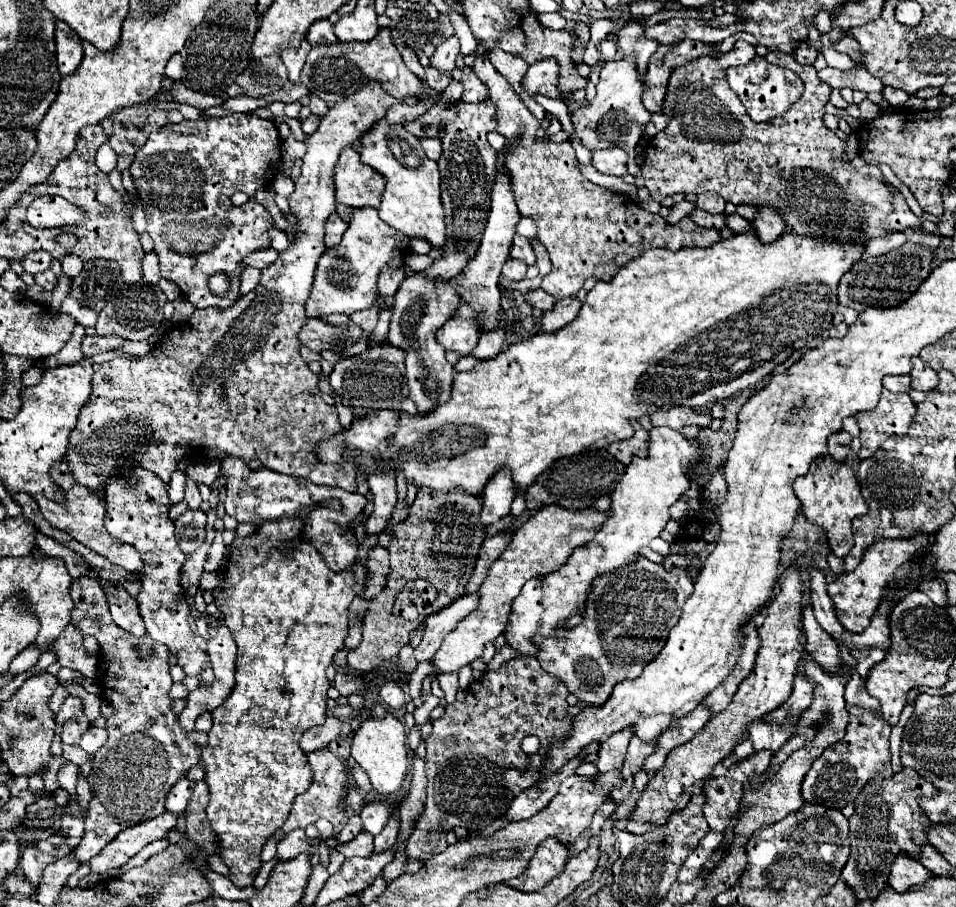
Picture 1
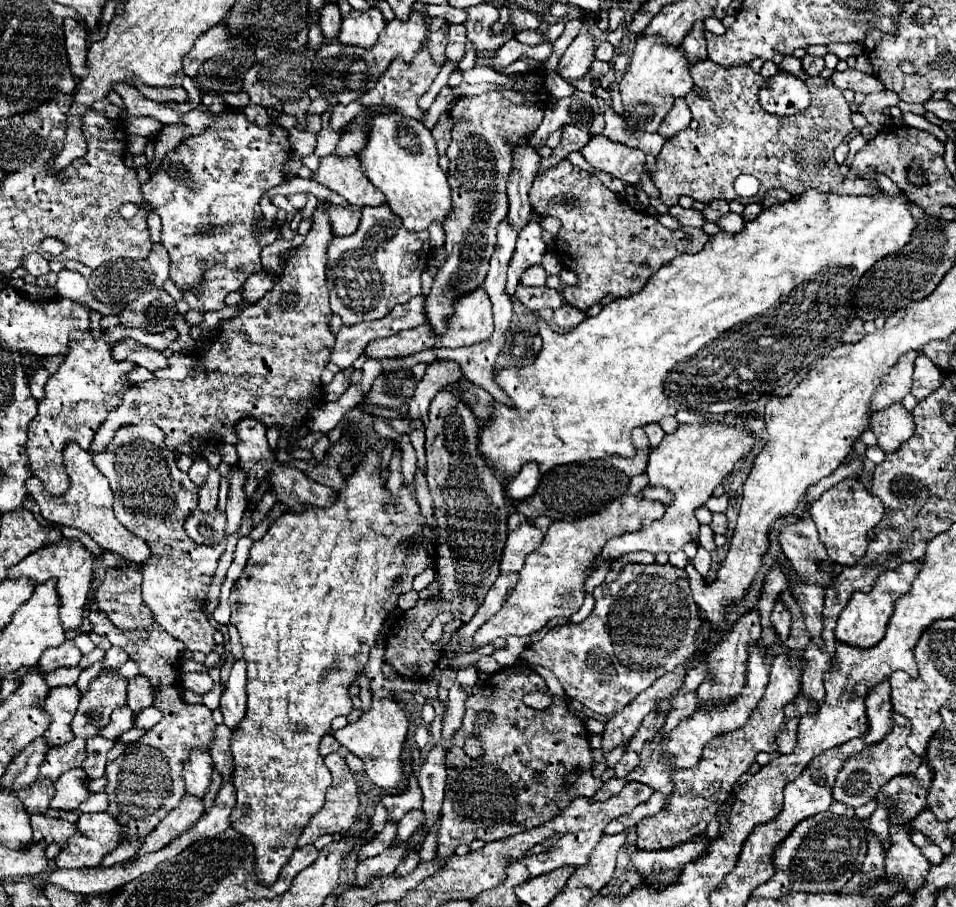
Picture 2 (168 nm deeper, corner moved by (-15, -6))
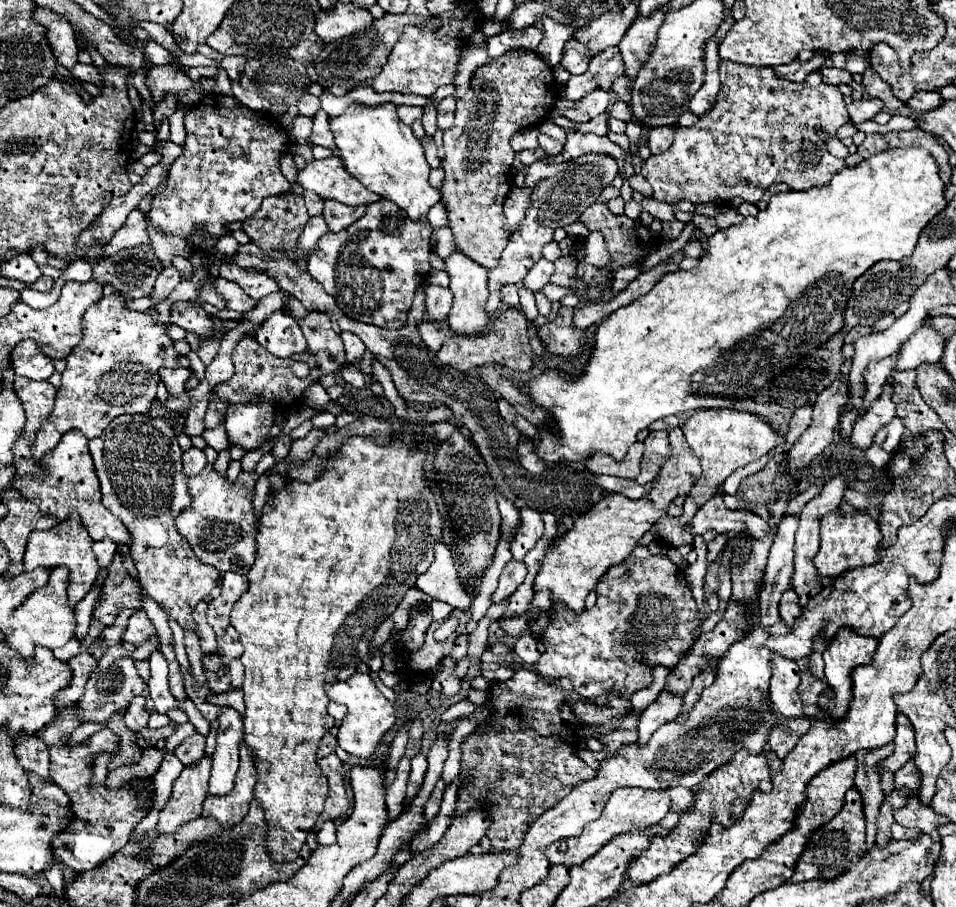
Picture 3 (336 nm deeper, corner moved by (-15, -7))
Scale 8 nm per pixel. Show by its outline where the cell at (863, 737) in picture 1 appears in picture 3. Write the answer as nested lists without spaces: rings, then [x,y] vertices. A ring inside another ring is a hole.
[[[901,712],[897,714],[897,736],[895,736],[895,750],[893,754],[881,762],[883,770],[897,772],[903,764],[907,764],[915,756],[915,734],[913,734],[913,724],[903,716]]]

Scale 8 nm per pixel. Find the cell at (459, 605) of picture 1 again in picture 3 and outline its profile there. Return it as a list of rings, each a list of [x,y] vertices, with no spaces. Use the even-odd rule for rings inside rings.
[[[517,560],[507,562],[507,566],[499,576],[499,586],[493,594],[493,602],[503,602],[505,598],[509,598],[515,592],[515,588],[525,580],[525,574],[527,574],[527,566],[523,562]]]

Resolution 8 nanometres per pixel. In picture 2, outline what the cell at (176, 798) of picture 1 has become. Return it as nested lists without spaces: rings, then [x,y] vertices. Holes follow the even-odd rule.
[[[203,749],[191,751],[191,757],[183,769],[187,793],[195,795],[197,799],[203,799],[205,793],[209,791],[211,775],[213,775],[213,765],[211,765],[209,751],[203,751]]]

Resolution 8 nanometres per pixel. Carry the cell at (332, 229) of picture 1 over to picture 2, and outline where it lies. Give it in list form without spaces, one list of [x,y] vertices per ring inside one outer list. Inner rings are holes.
[[[339,205],[335,207],[329,207],[329,217],[331,217],[331,227],[333,227],[333,233],[337,237],[347,237],[347,235],[353,235],[359,227],[359,219],[361,219],[361,209],[359,207],[349,207],[349,209],[343,209]]]

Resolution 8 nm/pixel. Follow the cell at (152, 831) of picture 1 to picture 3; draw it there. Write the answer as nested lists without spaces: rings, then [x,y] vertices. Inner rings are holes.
[[[207,756],[183,768],[183,772],[173,784],[173,794],[167,806],[159,814],[159,824],[157,824],[159,832],[165,834],[177,832],[179,826],[201,816],[209,774],[211,774],[211,758]]]

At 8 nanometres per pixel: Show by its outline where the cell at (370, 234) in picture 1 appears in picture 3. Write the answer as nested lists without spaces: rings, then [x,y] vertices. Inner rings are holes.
[[[379,198],[377,202],[367,204],[367,212],[363,218],[355,220],[355,224],[347,226],[343,232],[327,232],[319,238],[319,244],[315,252],[309,256],[307,272],[317,280],[329,296],[335,298],[339,308],[353,320],[359,320],[363,324],[379,326],[379,328],[401,328],[407,324],[407,314],[413,304],[415,290],[425,282],[431,264],[431,236],[433,228],[423,216],[423,220],[411,220],[407,212],[397,208],[397,204],[391,204],[391,200]]]

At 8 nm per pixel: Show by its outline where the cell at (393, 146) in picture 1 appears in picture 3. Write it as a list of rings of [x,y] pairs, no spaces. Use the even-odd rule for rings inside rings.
[[[351,104],[341,116],[329,118],[329,126],[335,136],[335,148],[345,160],[347,172],[371,192],[395,202],[409,214],[409,218],[417,220],[441,200],[441,194],[427,182],[431,168],[425,160],[425,150],[413,136],[411,128],[397,118],[395,104]]]

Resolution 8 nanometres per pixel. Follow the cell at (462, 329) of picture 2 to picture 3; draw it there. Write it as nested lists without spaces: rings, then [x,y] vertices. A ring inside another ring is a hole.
[[[453,252],[447,260],[445,260],[445,272],[451,278],[449,288],[453,290],[453,308],[449,312],[449,326],[453,328],[453,332],[457,336],[475,336],[485,332],[487,322],[489,322],[489,314],[485,312],[485,304],[487,304],[487,270],[479,264],[475,264],[473,260],[469,260],[469,256],[463,256],[463,252]]]

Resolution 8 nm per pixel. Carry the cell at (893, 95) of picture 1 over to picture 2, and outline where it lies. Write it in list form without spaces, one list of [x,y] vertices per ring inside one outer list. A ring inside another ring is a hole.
[[[881,91],[881,93],[873,93],[865,97],[865,103],[859,105],[859,113],[865,115],[865,119],[875,128],[881,130],[888,127],[888,120],[880,120],[881,111],[891,107],[891,105],[899,105],[899,95],[895,95],[895,91]]]

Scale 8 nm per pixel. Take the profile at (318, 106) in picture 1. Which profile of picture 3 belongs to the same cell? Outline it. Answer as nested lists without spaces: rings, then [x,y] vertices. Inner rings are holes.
[[[305,94],[299,102],[299,114],[303,114],[303,116],[313,116],[319,108],[321,108],[319,98],[311,96],[311,94]]]

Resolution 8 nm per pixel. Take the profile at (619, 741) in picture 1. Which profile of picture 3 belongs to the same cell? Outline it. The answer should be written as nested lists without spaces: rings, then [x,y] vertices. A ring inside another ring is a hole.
[[[659,692],[653,704],[649,704],[639,720],[639,738],[645,742],[651,738],[651,734],[663,726],[665,722],[671,722],[675,716],[681,714],[683,698],[681,696],[671,696],[671,692]]]

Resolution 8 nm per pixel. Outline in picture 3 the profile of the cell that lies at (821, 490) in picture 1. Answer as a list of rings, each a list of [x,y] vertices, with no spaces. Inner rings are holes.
[[[831,512],[821,520],[821,546],[815,556],[815,568],[823,578],[837,578],[843,572],[881,560],[881,532],[877,522],[867,512],[857,512],[853,516],[843,516]]]

